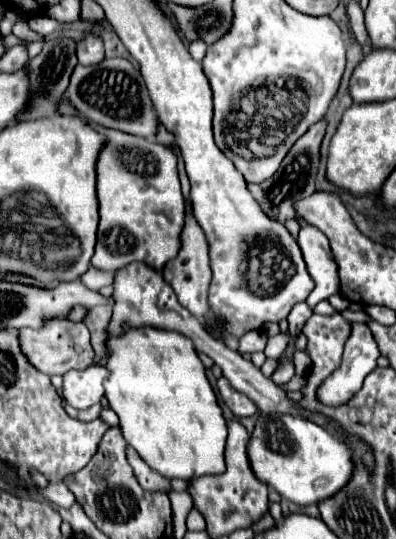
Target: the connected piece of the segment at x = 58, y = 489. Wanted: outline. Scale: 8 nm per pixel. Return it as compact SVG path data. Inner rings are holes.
M49 484L47 488L39 488L39 490L31 490L31 492L43 494L49 502L53 502L57 506L63 506L63 508L69 508L76 502L73 492L65 484Z

